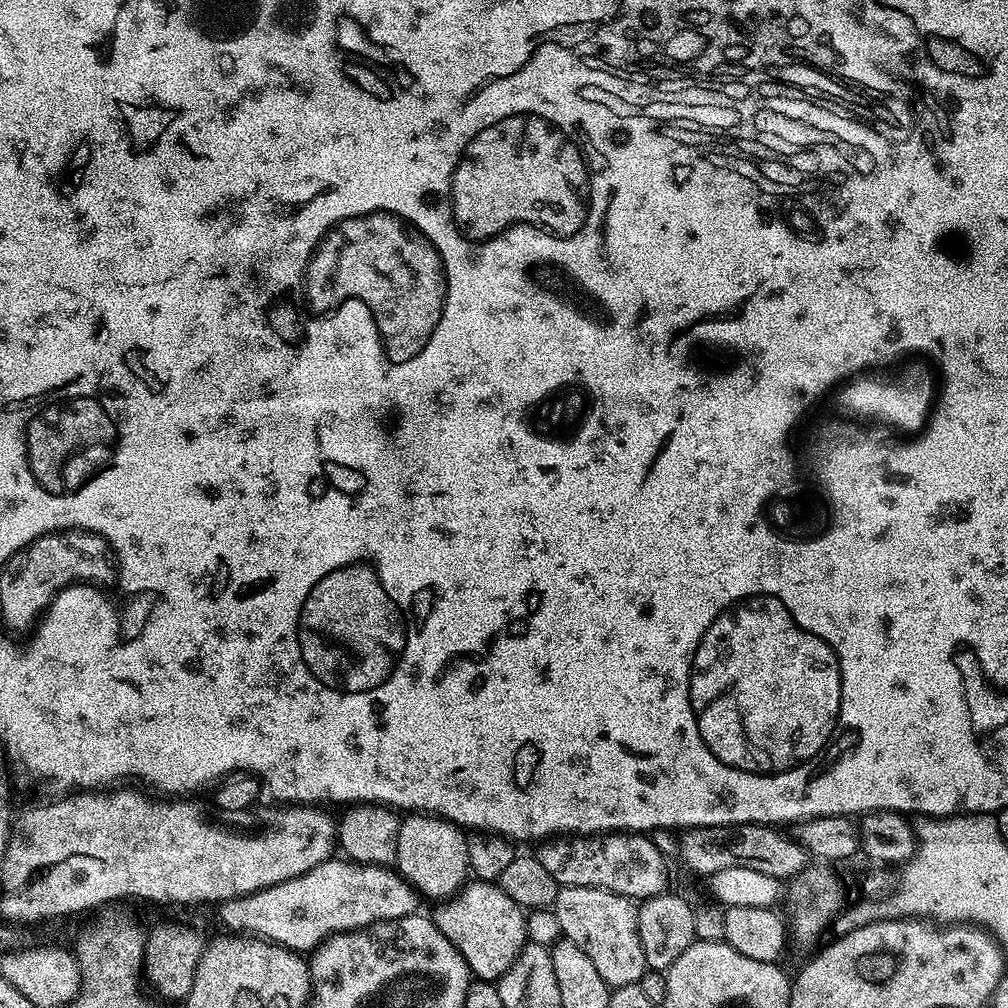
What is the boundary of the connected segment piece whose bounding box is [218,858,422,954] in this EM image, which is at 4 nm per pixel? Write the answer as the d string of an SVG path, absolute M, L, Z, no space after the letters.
M333 858L322 861L306 874L282 882L278 886L251 892L248 896L239 896L237 900L223 901L218 911L224 919L225 926L228 927L225 929L235 930L240 934L251 934L257 938L270 940L273 944L281 944L293 952L308 954L335 932L353 932L383 920L406 918L419 909L416 907L420 903L422 900L416 889L391 867L383 864L358 864L347 858Z

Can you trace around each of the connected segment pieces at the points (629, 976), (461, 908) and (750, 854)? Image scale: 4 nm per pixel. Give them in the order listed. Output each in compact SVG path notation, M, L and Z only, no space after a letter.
M586 886L561 887L556 894L554 911L558 918L560 935L563 939L574 942L590 957L591 964L598 969L602 982L606 982L609 989L621 988L627 984L639 984L648 968L646 958L642 954L642 938L638 938L637 905L633 901L610 890L587 888Z
M473 879L471 882L465 883L455 896L439 901L433 908L436 909L430 912L430 919L434 922L434 926L438 926L438 930L442 930L442 934L446 934L446 938L450 938L450 942L456 947L458 954L462 954L469 973L477 980L499 981L500 976L506 974L506 970L510 970L510 966L524 949L528 938L525 909L516 904L514 898L510 898L510 894L503 892L499 883Z
M731 824L730 826L706 826L681 831L678 836L680 860L692 872L701 878L718 874L718 870L727 870L733 866L742 866L749 870L758 870L761 874L770 874L770 878L781 882L791 881L809 867L810 857L807 850L792 839L784 836L779 827L767 824Z

